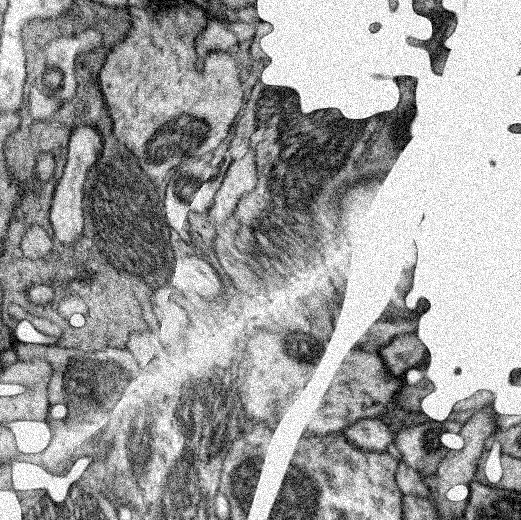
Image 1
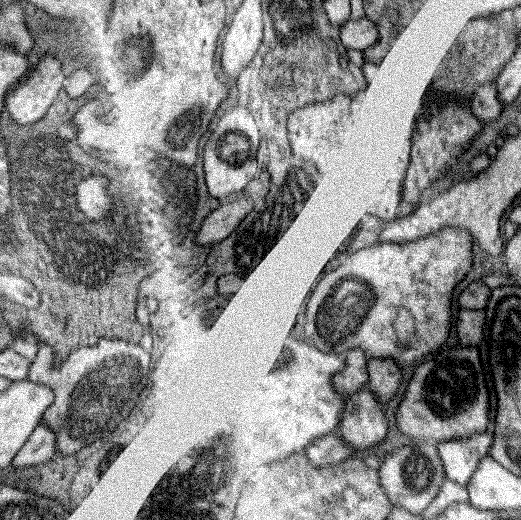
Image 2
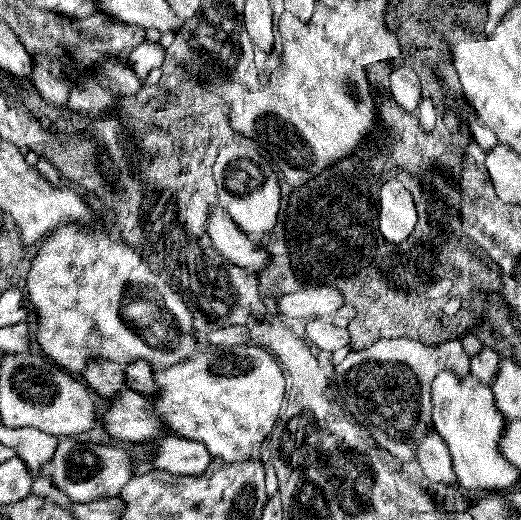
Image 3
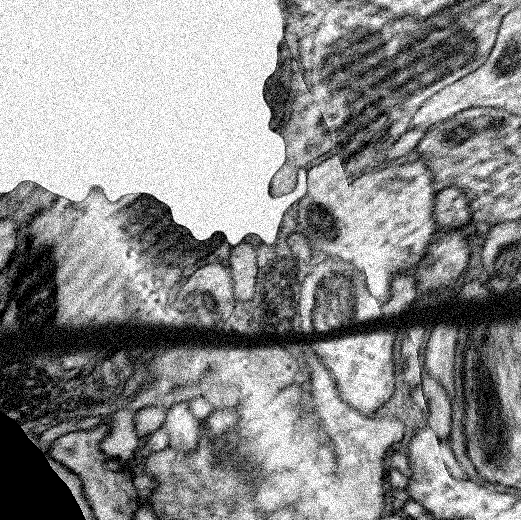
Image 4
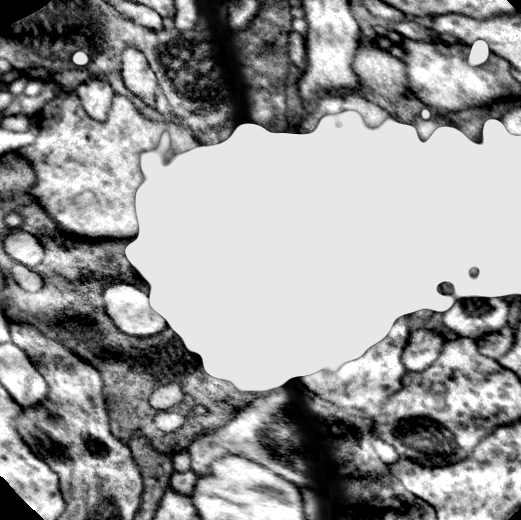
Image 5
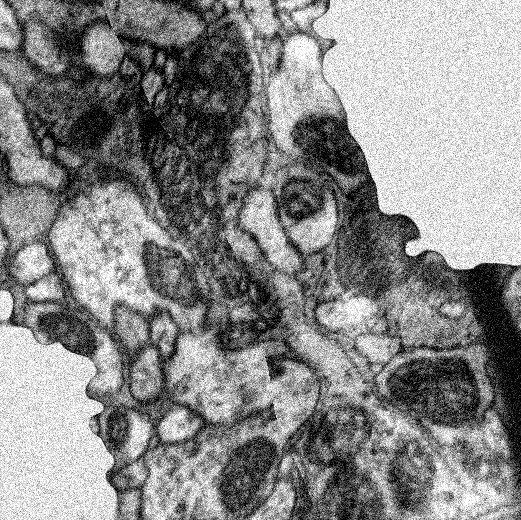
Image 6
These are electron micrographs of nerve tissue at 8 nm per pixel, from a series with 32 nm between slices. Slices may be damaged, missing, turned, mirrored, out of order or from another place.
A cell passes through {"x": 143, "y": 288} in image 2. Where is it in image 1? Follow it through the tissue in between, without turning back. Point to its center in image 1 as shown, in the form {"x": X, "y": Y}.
{"x": 187, "y": 274}

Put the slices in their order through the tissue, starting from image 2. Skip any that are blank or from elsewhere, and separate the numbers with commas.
2, 4, 3, 5, 6, 1

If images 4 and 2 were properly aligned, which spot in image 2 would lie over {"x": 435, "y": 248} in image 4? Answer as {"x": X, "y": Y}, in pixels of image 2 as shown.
{"x": 351, "y": 418}

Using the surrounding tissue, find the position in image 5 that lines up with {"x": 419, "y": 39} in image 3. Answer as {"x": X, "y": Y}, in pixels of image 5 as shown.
{"x": 12, "y": 207}

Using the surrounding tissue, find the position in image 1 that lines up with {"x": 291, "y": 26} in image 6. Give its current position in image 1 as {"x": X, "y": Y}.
{"x": 233, "y": 49}

